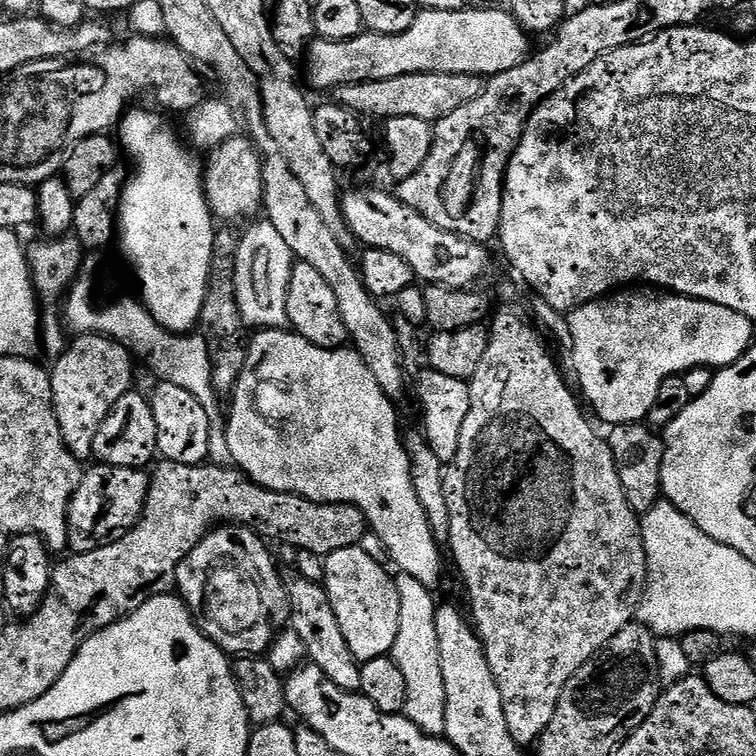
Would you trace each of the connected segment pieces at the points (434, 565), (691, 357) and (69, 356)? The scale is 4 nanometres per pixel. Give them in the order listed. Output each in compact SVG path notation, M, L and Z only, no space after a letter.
M283 328L257 331L246 347L246 366L231 393L232 409L226 412L231 463L263 488L289 492L319 504L349 504L362 510L371 532L386 542L387 559L393 560L403 575L418 579L429 590L435 589L440 580L441 541L432 531L422 502L418 502L396 417L397 405L378 386L370 366L351 347L314 346L297 332Z
M620 290L591 300L566 316L572 344L572 368L584 387L583 399L586 404L588 399L587 407L592 407L605 420L605 425L647 421L650 406L654 406L654 398L658 398L658 386L662 386L666 378L685 374L696 367L728 368L753 347L753 321L738 314L738 310L718 306L709 300L696 300L692 296L677 296L667 290L628 291L632 290Z
M80 334L76 341L69 343L64 351L55 357L56 365L51 365L52 401L62 438L76 459L84 462L92 456L94 437L106 414L114 410L114 402L122 394L133 391L132 363L134 357L123 344L99 334Z

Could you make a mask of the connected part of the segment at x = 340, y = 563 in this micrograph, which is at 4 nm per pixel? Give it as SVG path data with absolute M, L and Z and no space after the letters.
M359 546L346 550L334 550L324 561L322 583L328 592L334 614L338 614L338 626L346 637L350 654L361 662L391 653L398 635L401 603L394 576L383 568L375 556L366 554Z

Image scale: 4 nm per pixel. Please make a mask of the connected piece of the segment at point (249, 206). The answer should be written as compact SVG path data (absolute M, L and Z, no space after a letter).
M241 134L219 144L211 156L212 161L210 159L207 161L202 183L215 219L220 222L232 222L228 220L244 220L247 216L261 215L264 206L264 162L259 148L247 135Z

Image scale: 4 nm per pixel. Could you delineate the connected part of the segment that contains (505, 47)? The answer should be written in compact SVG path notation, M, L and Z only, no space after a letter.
M465 6L458 10L434 10L433 8L425 8L417 11L414 18L414 26L410 26L410 30L402 30L402 34L378 34L377 32L363 31L359 36L350 38L349 40L337 40L335 38L316 38L313 39L306 48L306 56L308 52L308 80L316 88L329 88L335 90L341 84L361 84L362 82L370 82L371 80L385 80L386 78L402 78L402 74L418 74L419 72L441 72L442 74L474 74L481 78L491 78L502 74L506 70L514 70L514 66L518 66L523 60L528 59L530 55L530 47L528 48L529 33L525 31L523 25L519 23L512 15L507 7L503 8L471 8Z

